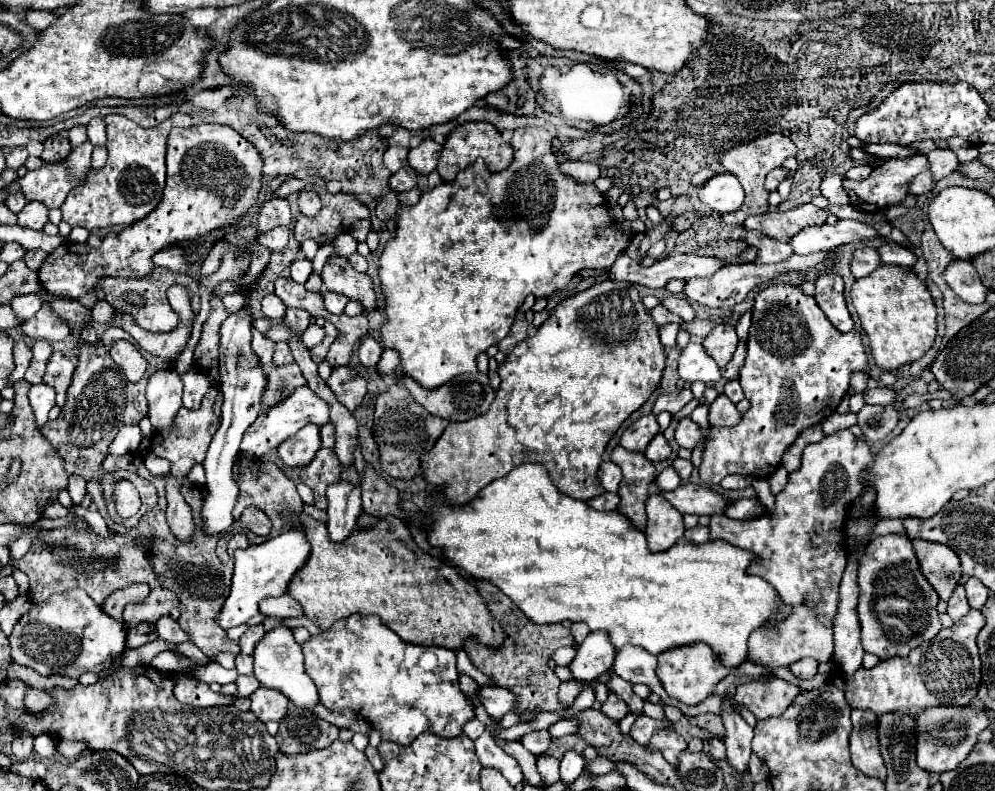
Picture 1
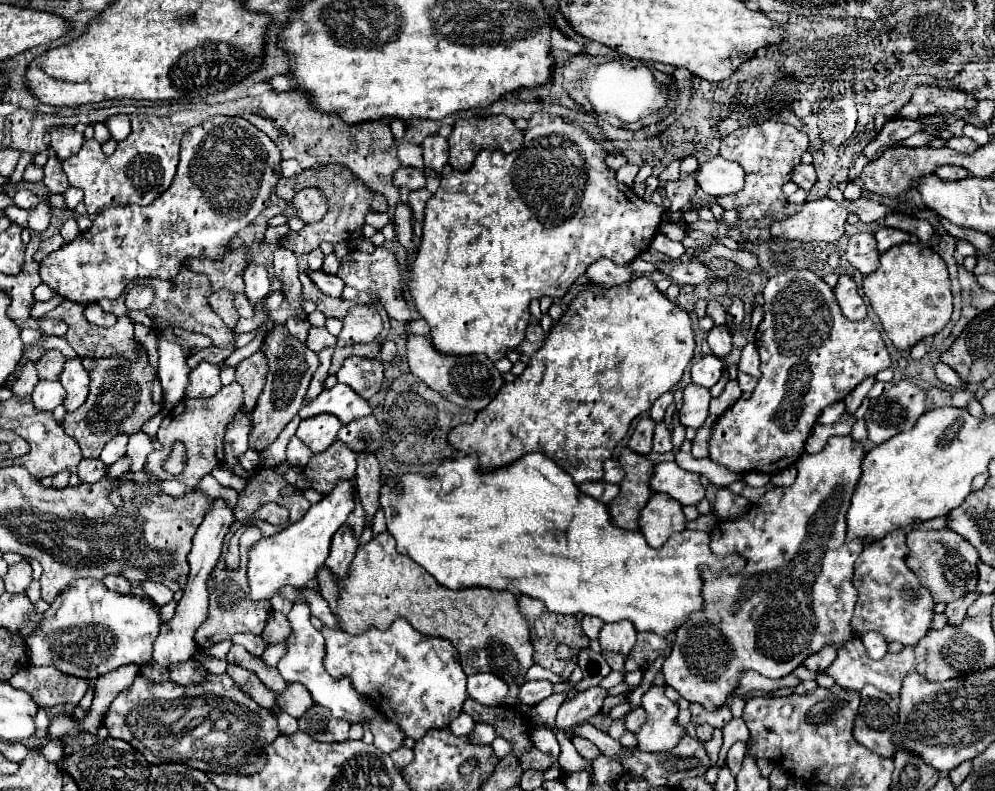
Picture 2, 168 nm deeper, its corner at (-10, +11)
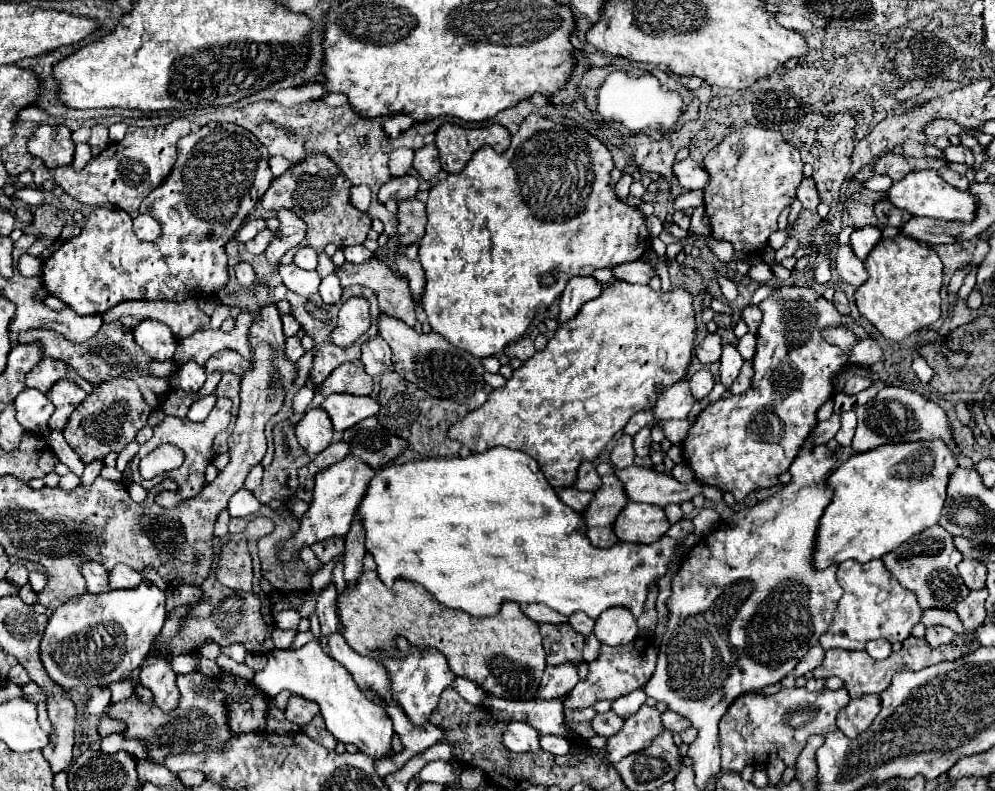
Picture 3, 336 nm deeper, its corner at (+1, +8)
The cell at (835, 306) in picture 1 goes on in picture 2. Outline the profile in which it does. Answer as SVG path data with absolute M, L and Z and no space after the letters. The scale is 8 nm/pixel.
M847 274L839 276L839 282L835 286L835 296L837 296L837 302L839 302L845 318L849 318L849 320L865 320L867 318L865 302L857 294L857 286L851 276L847 276Z

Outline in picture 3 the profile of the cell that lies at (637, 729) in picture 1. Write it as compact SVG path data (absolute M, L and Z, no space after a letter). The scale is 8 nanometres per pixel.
M608 711L608 713L602 713L602 715L596 715L592 721L590 721L592 729L596 731L596 735L602 735L602 737L612 737L616 735L622 725L624 725L624 719L618 717L614 711Z

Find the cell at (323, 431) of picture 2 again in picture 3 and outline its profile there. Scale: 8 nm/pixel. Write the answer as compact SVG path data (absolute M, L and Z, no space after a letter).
M310 409L296 425L298 443L312 455L324 451L332 443L332 421L324 409Z

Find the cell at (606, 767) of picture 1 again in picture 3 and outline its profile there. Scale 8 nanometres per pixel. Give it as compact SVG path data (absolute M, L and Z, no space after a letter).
M542 735L540 737L540 747L552 755L566 755L568 753L568 743L562 737L556 735Z

